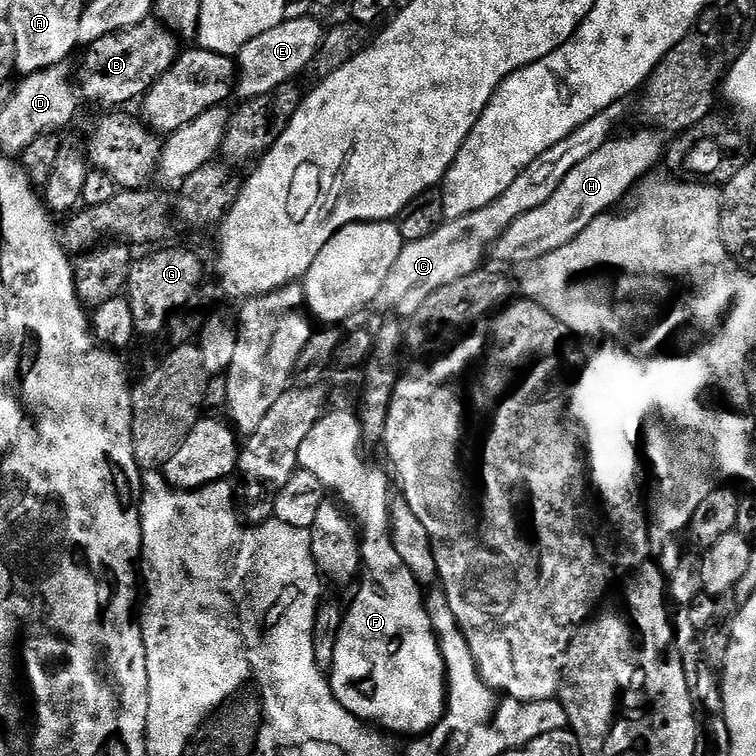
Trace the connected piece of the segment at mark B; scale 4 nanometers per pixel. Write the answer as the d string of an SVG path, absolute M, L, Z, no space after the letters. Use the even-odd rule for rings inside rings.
M149 18L133 28L114 32L87 45L84 61L74 72L74 84L79 99L101 104L104 110L128 106L131 100L139 101L145 91L176 61L182 45L176 33L169 32L159 20Z

